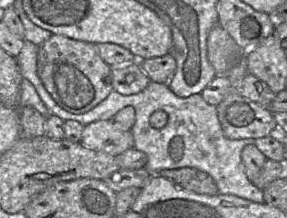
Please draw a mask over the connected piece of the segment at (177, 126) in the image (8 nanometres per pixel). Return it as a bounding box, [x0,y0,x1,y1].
[16,41,271,194]

